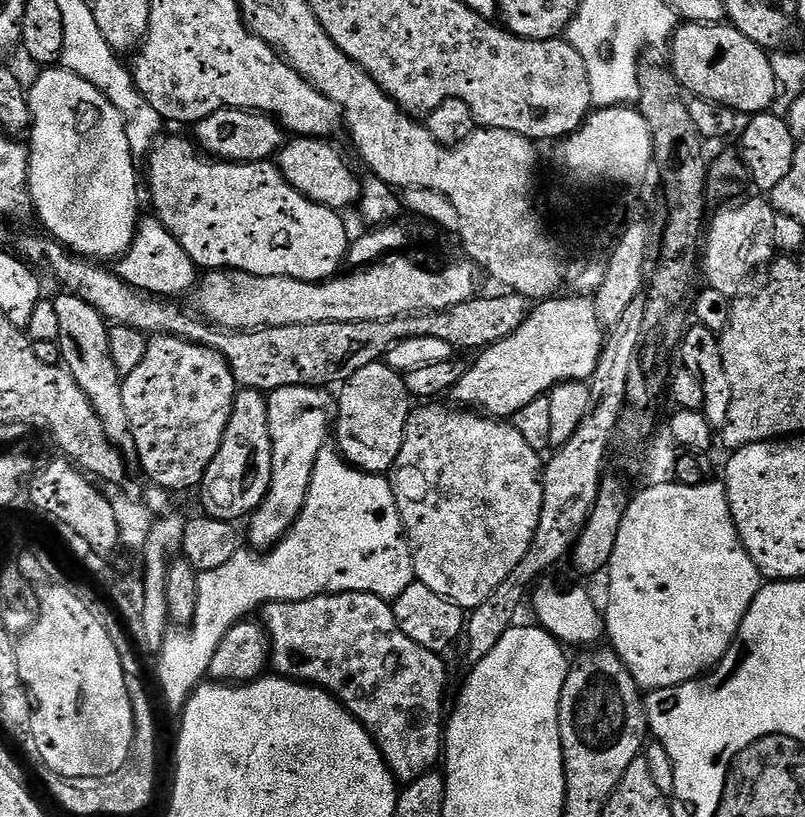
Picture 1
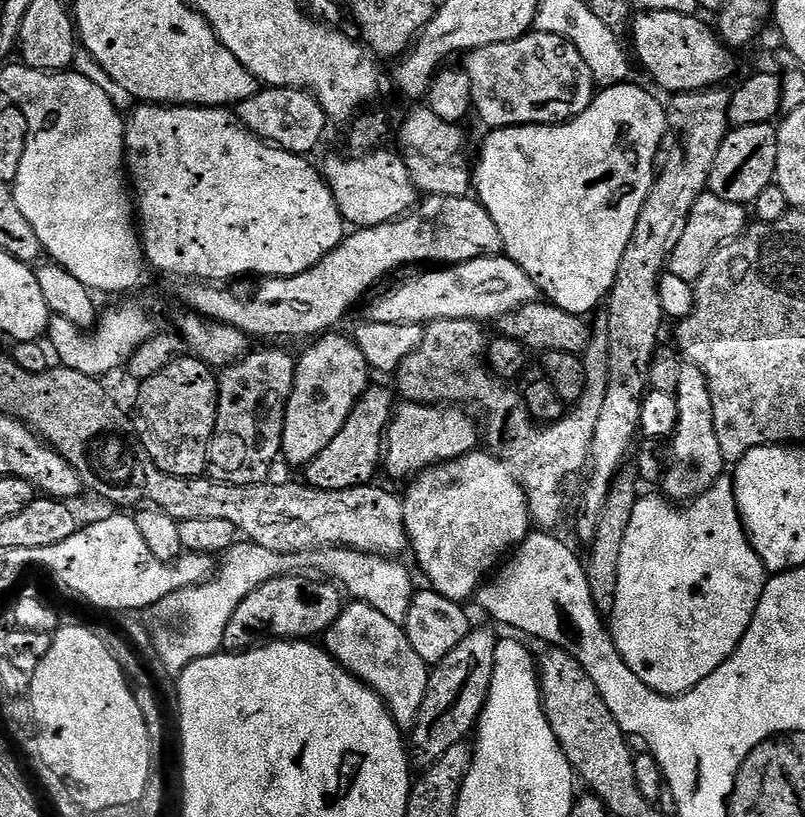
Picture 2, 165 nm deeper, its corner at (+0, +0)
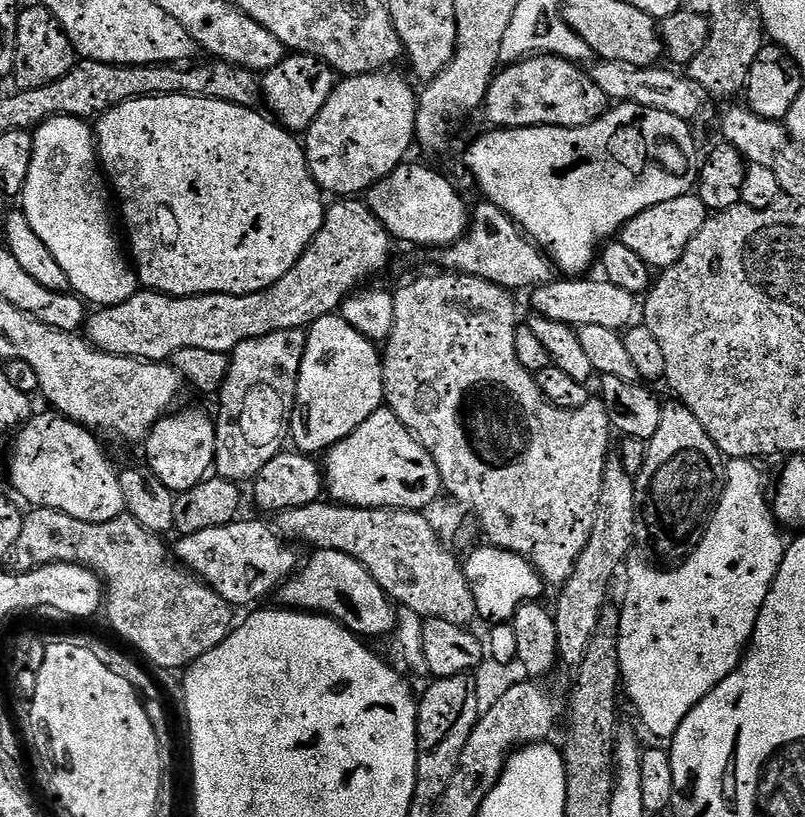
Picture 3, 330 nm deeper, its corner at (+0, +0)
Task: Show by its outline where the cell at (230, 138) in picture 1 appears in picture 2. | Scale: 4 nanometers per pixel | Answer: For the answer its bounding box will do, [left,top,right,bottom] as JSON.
[235,87,330,157]

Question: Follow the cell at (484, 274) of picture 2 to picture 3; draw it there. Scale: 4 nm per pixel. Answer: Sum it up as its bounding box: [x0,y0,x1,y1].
[531,278,638,330]

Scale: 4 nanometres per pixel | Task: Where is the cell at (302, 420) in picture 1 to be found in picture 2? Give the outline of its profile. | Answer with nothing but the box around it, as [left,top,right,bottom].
[280,334,370,466]

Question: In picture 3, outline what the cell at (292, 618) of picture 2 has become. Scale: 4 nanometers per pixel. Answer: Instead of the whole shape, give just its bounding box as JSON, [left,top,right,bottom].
[279,548,398,638]

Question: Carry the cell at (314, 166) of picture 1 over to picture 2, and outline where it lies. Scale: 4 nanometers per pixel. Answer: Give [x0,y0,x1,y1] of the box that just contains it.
[322,150,418,229]

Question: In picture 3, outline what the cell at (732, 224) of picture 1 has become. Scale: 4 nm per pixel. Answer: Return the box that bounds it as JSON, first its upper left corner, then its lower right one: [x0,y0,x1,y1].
[618,194,710,270]

